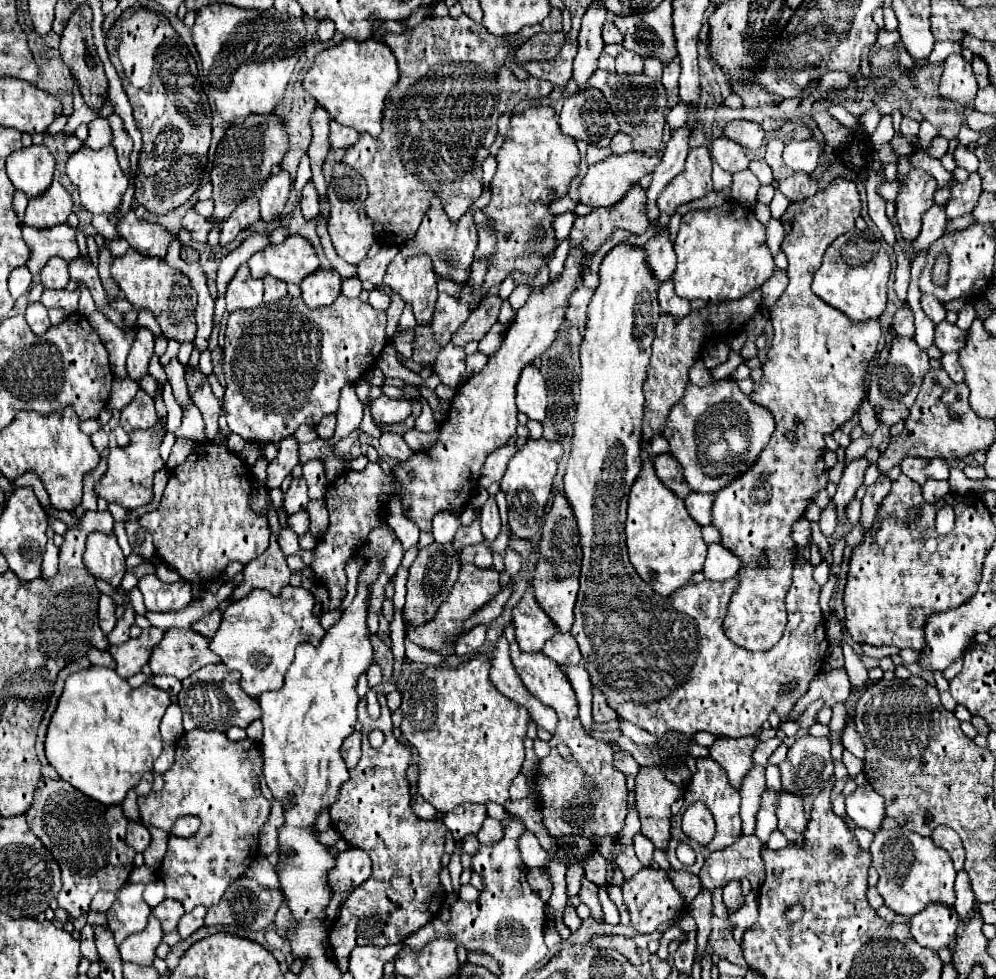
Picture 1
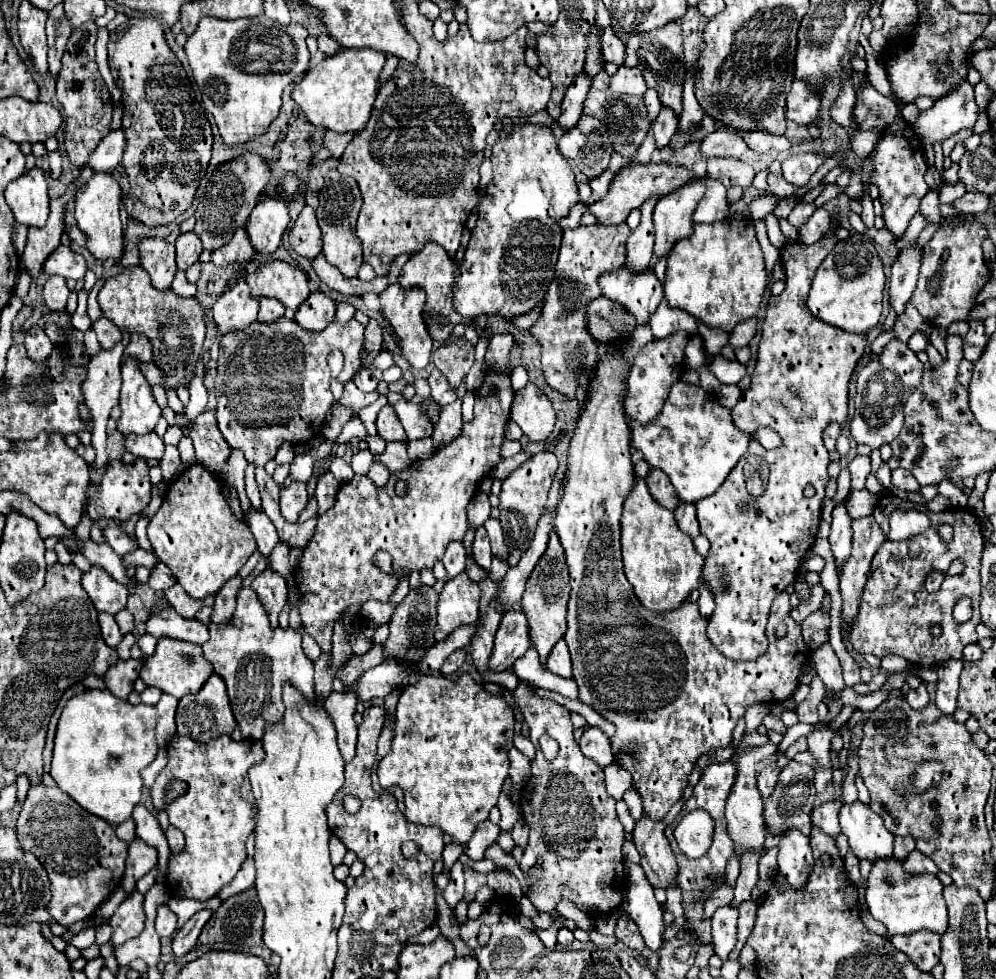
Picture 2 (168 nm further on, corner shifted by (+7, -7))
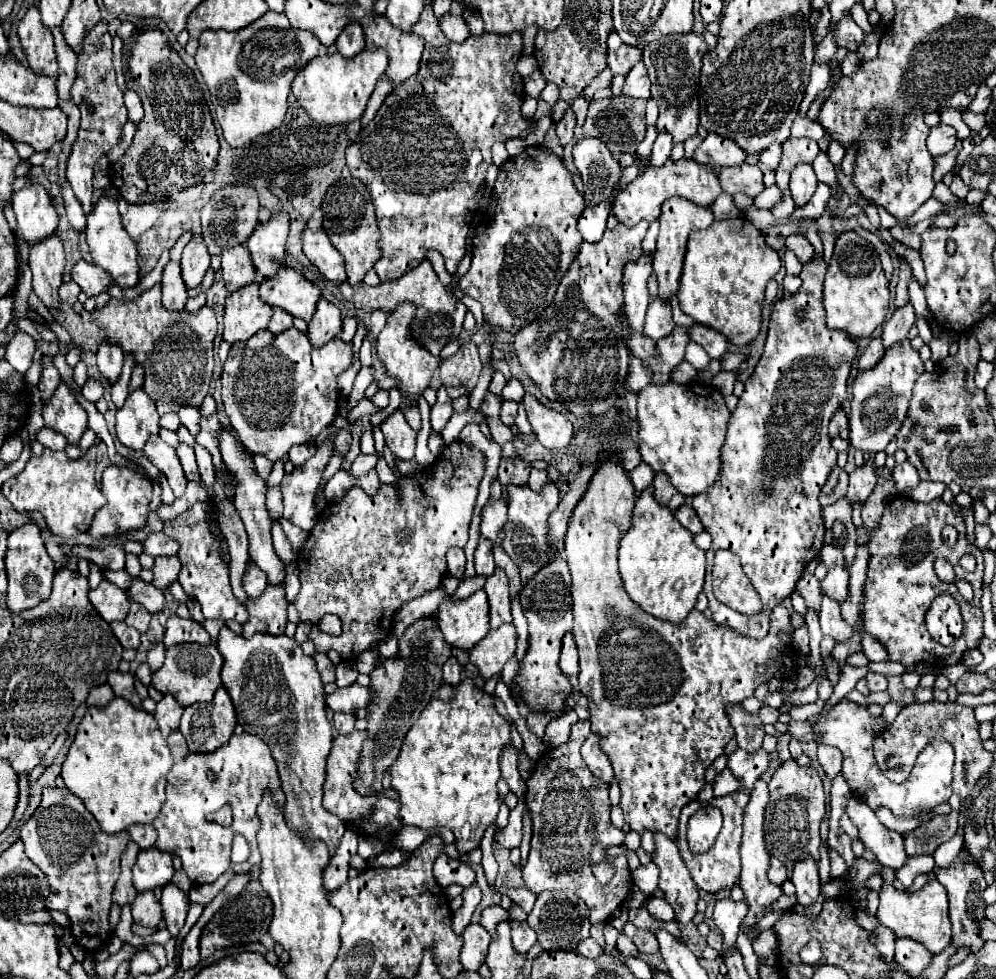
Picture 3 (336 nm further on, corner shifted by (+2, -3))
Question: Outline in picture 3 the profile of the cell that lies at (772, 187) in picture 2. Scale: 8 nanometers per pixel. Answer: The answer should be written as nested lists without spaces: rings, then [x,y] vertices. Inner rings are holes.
[[[791,138],[783,143],[783,155],[777,169],[777,187],[787,189],[789,187],[789,175],[795,169],[797,163],[812,164],[819,153],[816,141],[808,138]]]

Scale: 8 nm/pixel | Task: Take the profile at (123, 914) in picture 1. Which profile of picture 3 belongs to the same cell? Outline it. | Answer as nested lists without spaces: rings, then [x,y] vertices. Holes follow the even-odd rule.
[[[153,891],[139,893],[137,899],[135,899],[135,903],[131,905],[131,911],[133,911],[135,923],[143,925],[143,927],[157,927],[159,921],[163,919],[161,903],[155,899]]]

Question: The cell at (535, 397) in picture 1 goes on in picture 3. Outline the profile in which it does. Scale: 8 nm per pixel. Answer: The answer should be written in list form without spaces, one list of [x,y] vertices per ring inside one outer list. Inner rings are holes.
[[[525,395],[523,399],[529,423],[533,427],[533,433],[537,435],[539,443],[547,449],[561,449],[567,447],[573,439],[573,425],[563,415],[557,413],[545,405],[541,405],[535,397]]]

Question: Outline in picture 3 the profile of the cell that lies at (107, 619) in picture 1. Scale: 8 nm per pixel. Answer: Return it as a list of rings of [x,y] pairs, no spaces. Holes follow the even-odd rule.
[[[123,621],[121,623],[111,623],[111,629],[113,629],[113,633],[115,633],[115,637],[117,637],[117,641],[125,647],[125,649],[137,649],[139,647],[139,643],[141,643],[141,635],[139,635],[139,631],[137,629],[133,629],[133,627],[127,627]]]

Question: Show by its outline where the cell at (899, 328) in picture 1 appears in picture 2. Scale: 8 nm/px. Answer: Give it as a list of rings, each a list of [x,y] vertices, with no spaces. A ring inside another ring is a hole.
[[[908,303],[908,305],[906,305],[906,311],[904,311],[900,317],[896,317],[896,321],[894,321],[890,333],[894,335],[894,339],[908,341],[908,339],[912,337],[912,333],[916,333],[916,331],[922,331],[922,333],[930,335],[932,325],[916,311],[914,305]]]

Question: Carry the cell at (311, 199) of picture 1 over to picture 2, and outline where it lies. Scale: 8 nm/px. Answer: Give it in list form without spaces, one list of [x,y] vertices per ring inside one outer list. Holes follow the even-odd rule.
[[[306,205],[302,213],[298,215],[294,227],[290,229],[290,247],[308,259],[314,259],[322,251],[322,239],[320,239],[320,227],[314,215],[314,209]]]

